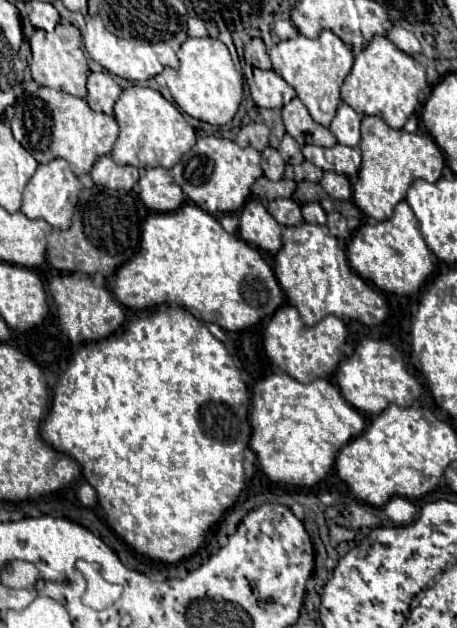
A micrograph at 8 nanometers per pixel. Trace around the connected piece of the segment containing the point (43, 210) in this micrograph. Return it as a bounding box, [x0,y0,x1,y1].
[22,159,80,229]

